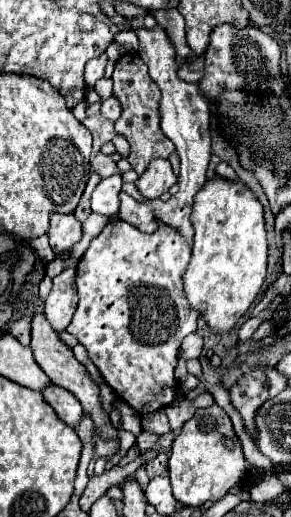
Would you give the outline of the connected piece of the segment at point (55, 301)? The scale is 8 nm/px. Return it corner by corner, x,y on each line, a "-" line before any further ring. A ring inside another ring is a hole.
64,269
58,277
54,277
52,293
46,299
46,319
52,323
56,331
64,331
68,323
72,321
72,315
76,311
78,293
76,293
76,271

